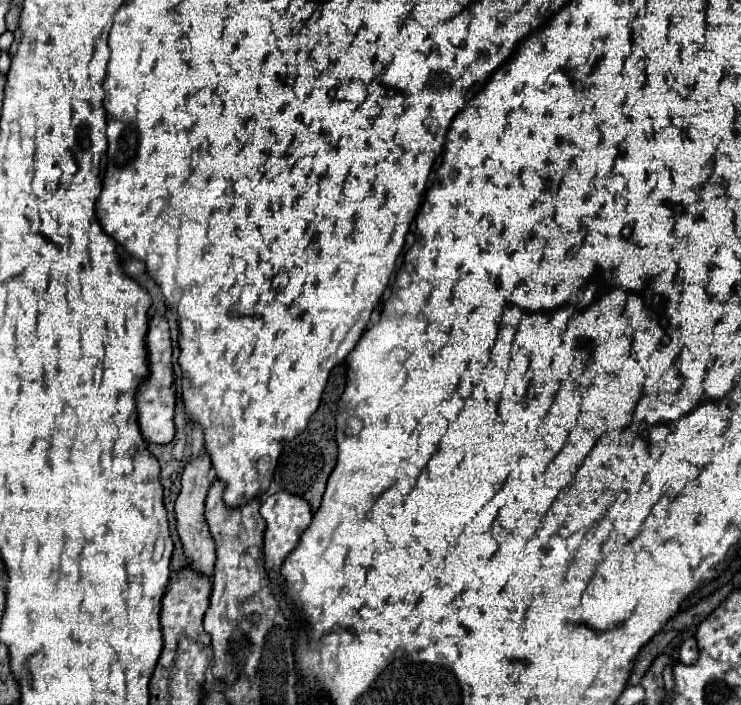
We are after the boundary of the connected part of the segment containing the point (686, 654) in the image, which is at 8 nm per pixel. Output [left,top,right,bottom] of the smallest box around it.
[680,637,698,665]

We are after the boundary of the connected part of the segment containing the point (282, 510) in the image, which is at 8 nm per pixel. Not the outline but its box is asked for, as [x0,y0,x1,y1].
[260,493,312,571]

